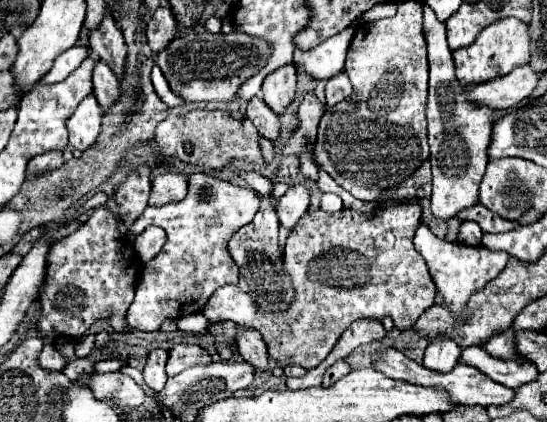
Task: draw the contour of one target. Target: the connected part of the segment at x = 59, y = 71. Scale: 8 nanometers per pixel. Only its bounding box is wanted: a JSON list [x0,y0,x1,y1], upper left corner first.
[40,45,88,83]

